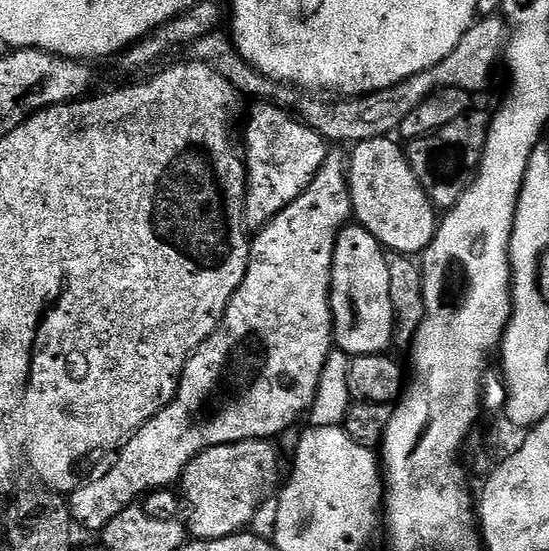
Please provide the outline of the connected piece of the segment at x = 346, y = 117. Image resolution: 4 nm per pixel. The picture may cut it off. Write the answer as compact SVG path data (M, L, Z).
M478 17L472 28L463 36L463 40L459 40L459 44L455 44L453 51L443 56L439 64L415 76L404 78L391 88L383 88L370 94L341 96L336 100L330 100L317 92L310 92L304 85L270 78L268 74L259 72L237 51L232 37L228 33L221 34L220 29L212 30L207 36L194 42L191 52L196 61L206 62L208 66L215 68L215 72L219 72L219 76L226 78L237 89L238 95L245 97L246 94L249 98L257 98L253 100L260 100L270 106L277 106L280 110L286 110L307 128L314 130L320 138L325 139L326 143L356 144L376 138L387 138L394 132L400 131L403 120L407 120L407 115L415 112L415 108L419 108L419 104L423 104L423 100L427 100L427 96L431 96L437 90L459 88L476 92L483 89L488 84L493 69L502 61L509 31L510 27L504 17Z

